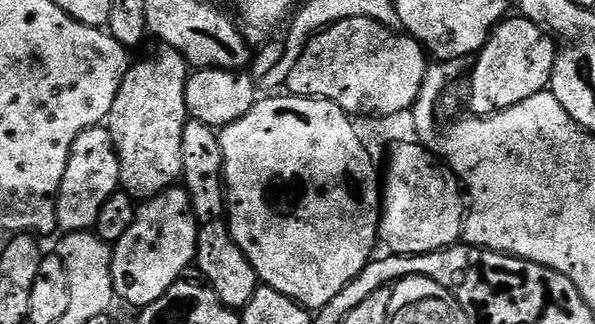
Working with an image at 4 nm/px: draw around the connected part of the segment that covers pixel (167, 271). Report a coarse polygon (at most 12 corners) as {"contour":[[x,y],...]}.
{"contour":[[183,187],[138,208],[112,246],[113,292],[155,303],[197,256]]}

